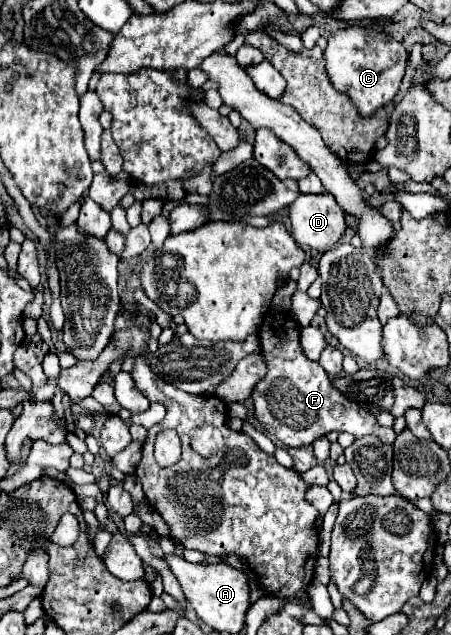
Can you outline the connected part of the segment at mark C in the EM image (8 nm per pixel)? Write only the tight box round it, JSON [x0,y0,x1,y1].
[324,25,408,115]

